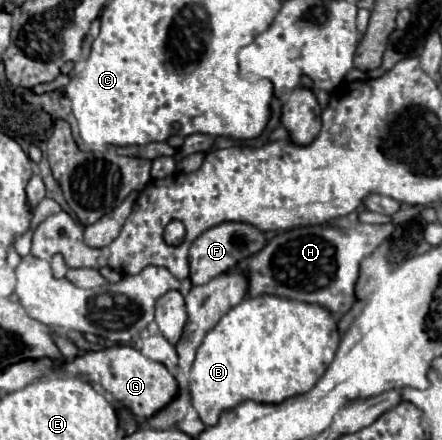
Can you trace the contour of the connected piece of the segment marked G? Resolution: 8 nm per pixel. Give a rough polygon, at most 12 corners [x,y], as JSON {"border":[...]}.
{"border":[[126,344],[72,362],[136,418],[178,394],[166,366]]}

